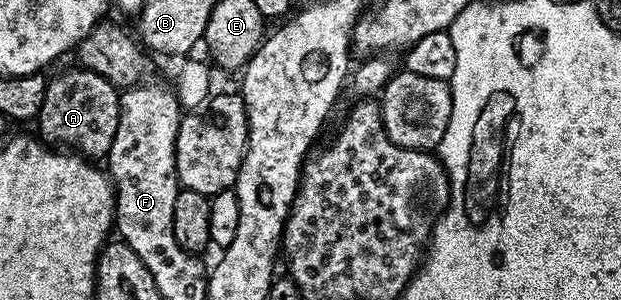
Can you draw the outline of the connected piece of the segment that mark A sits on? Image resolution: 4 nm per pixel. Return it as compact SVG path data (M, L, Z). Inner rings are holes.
M74 69L63 71L56 79L52 78L45 89L45 101L41 105L41 113L37 120L37 135L42 142L54 145L59 149L70 149L82 153L92 161L106 160L109 149L113 145L113 137L117 137L117 121L119 120L120 88L115 87L96 71Z

